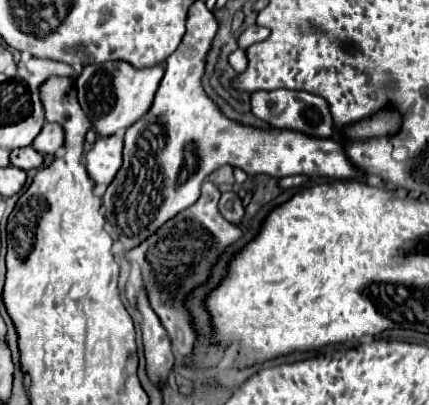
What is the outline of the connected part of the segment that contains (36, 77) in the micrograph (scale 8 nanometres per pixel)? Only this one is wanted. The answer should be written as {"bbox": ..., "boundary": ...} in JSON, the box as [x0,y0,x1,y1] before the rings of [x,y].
{"bbox":[17,56,77,86],"boundary":[[[31,56],[27,62],[17,64],[17,74],[29,84],[29,86],[39,86],[45,82],[49,76],[59,74],[59,76],[77,76],[77,72],[67,66],[65,62],[55,62],[55,60],[37,60]]]}

